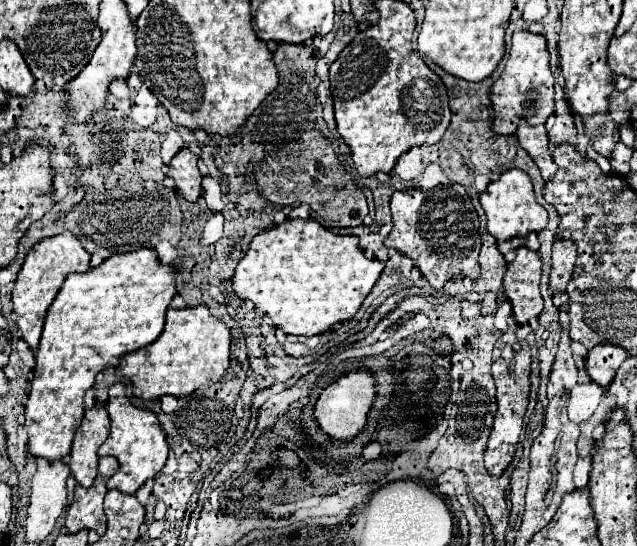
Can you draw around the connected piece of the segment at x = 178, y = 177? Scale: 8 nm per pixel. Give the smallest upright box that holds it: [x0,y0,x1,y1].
[167,149,201,203]

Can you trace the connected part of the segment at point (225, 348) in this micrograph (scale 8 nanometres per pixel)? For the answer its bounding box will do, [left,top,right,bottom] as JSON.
[119,305,231,399]

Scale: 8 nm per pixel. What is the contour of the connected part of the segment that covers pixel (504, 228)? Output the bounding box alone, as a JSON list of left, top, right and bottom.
[479,169,547,241]

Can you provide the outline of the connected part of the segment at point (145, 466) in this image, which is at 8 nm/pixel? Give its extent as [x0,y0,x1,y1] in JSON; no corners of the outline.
[97,383,169,495]

